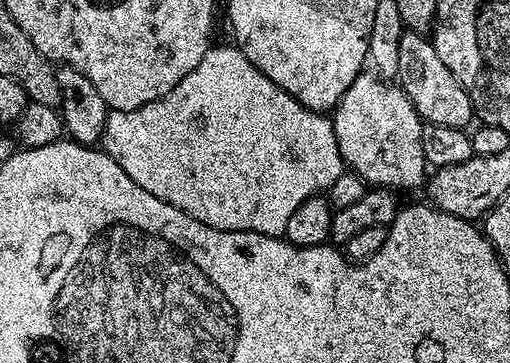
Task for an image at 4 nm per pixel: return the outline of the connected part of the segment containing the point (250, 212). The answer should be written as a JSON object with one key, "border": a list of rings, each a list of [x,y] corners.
{"border":[[[235,45],[210,46],[203,61],[199,61],[199,65],[195,65],[195,69],[191,69],[191,73],[187,73],[187,77],[183,77],[183,81],[179,81],[179,85],[175,85],[171,93],[139,109],[109,111],[99,143],[119,165],[119,169],[123,169],[123,173],[127,173],[127,177],[131,177],[131,181],[139,185],[139,189],[147,189],[151,197],[159,197],[159,201],[167,201],[167,205],[183,209],[183,213],[195,217],[195,221],[203,221],[203,225],[211,225],[220,231],[250,231],[274,237],[284,236],[287,221],[291,221],[291,213],[295,213],[295,209],[299,209],[299,205],[303,205],[303,201],[309,196],[328,192],[332,183],[347,171],[345,158],[339,153],[339,145],[335,141],[332,118],[328,114],[307,109],[299,101],[295,101],[291,93],[279,89],[279,85],[275,85],[271,77],[263,77],[263,73],[259,73],[259,69],[255,69],[255,65],[251,65],[251,61],[247,61],[245,54]]]}

